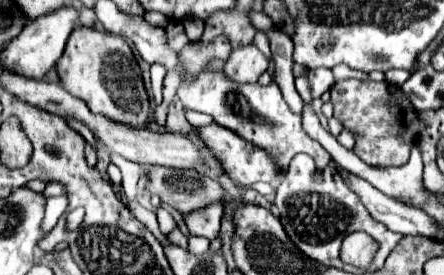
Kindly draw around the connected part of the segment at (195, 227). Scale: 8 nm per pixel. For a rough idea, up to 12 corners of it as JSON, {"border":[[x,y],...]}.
{"border":[[222,204],[184,214],[190,234],[218,236]]}

